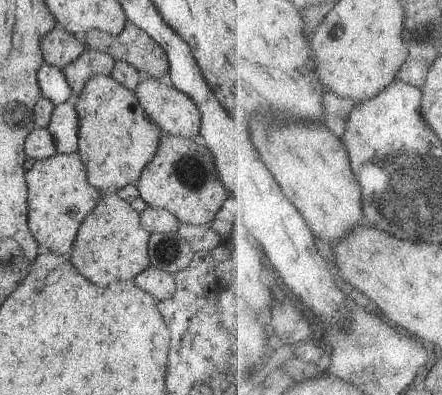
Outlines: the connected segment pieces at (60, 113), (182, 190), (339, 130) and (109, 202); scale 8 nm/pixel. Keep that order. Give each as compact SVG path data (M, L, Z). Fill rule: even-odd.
M73 101L56 105L46 128L54 141L56 153L69 155L77 152L79 116Z
M166 135L161 137L155 157L143 168L140 178L135 182L140 198L148 207L167 210L181 223L189 225L220 225L222 224L225 204L229 198L228 189L220 182L215 162L200 140Z
M325 92L325 122L334 131L336 136L343 140L347 133L347 124L357 102L354 98L340 96L337 92Z
M117 194L104 196L96 208L83 220L74 242L70 262L82 276L92 282L92 266L98 268L98 288L110 288L112 284L124 284L124 305L130 294L131 280L151 266L149 257L149 238L151 233L143 227L141 216L128 201ZM109 283L109 284L108 284Z

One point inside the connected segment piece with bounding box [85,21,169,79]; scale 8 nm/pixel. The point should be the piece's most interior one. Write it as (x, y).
(132, 45)

